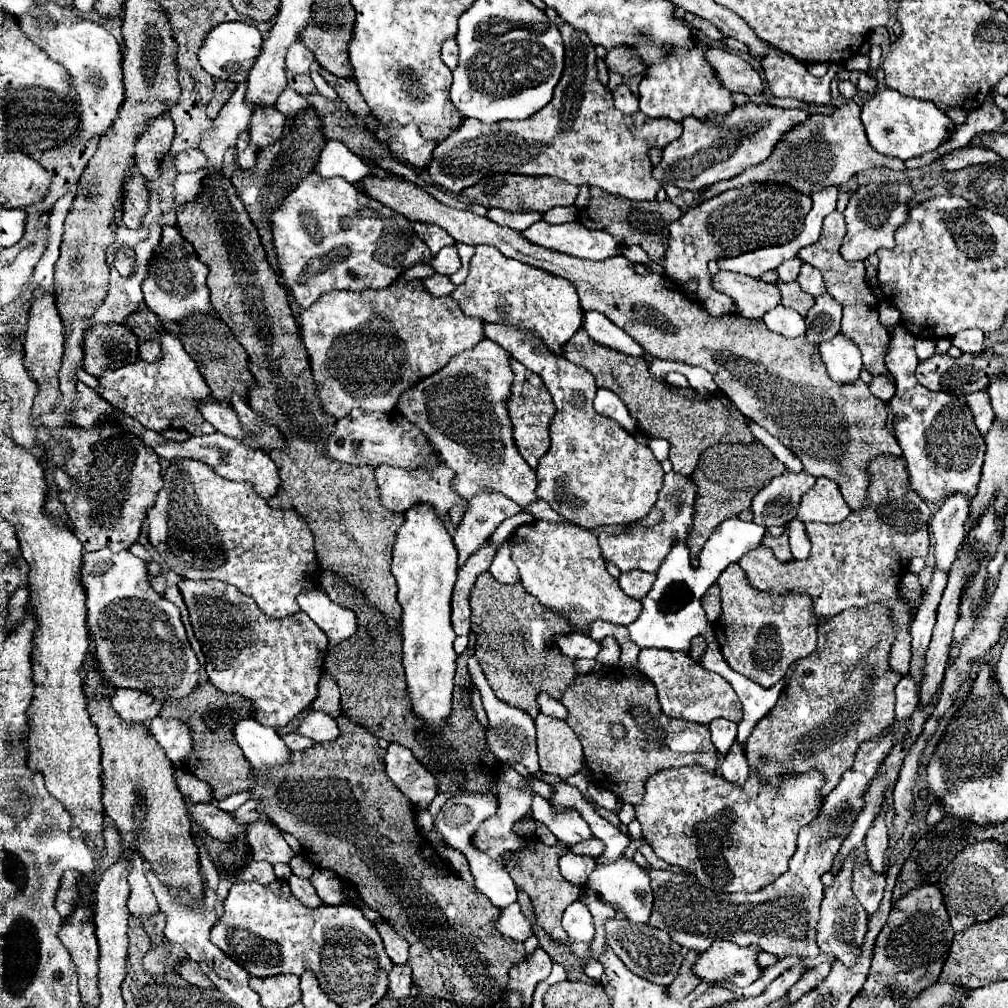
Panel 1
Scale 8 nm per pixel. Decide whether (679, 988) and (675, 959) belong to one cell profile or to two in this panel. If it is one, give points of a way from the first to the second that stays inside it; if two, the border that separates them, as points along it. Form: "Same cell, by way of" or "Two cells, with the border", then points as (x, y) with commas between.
Two cells, with the border (665, 988), (669, 984), (671, 984), (671, 982), (673, 982), (673, 980), (677, 977), (679, 968), (681, 967), (684, 958)

